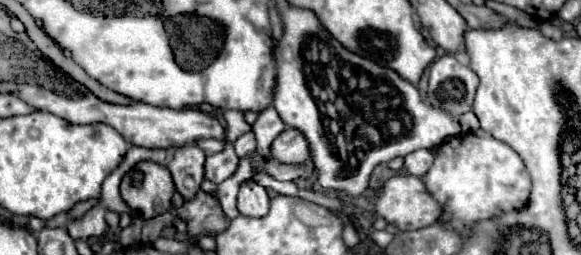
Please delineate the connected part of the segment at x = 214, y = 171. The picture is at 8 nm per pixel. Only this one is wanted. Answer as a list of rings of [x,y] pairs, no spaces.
[[[228,144],[222,152],[212,154],[212,156],[206,158],[204,176],[206,176],[206,180],[212,180],[214,184],[220,184],[236,172],[238,162],[240,162],[240,158],[236,156],[234,148]]]

